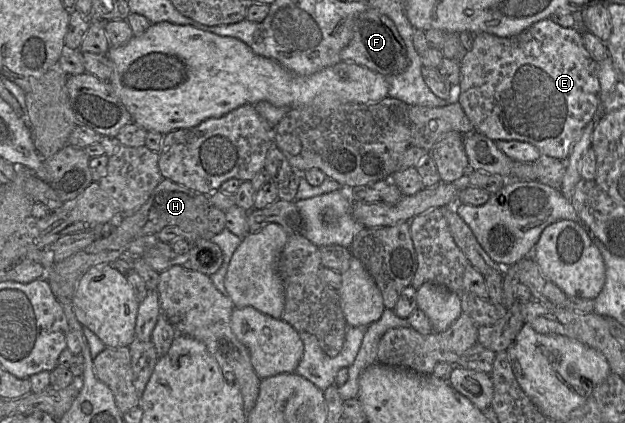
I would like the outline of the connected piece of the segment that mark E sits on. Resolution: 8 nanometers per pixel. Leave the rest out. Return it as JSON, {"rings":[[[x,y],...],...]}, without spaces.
{"rings":[[[546,18],[510,37],[486,32],[474,34],[471,48],[460,62],[458,102],[474,131],[493,140],[530,143],[542,156],[566,160],[583,129],[592,119],[598,122],[600,82],[597,62],[586,50],[580,31],[562,27]]]}

